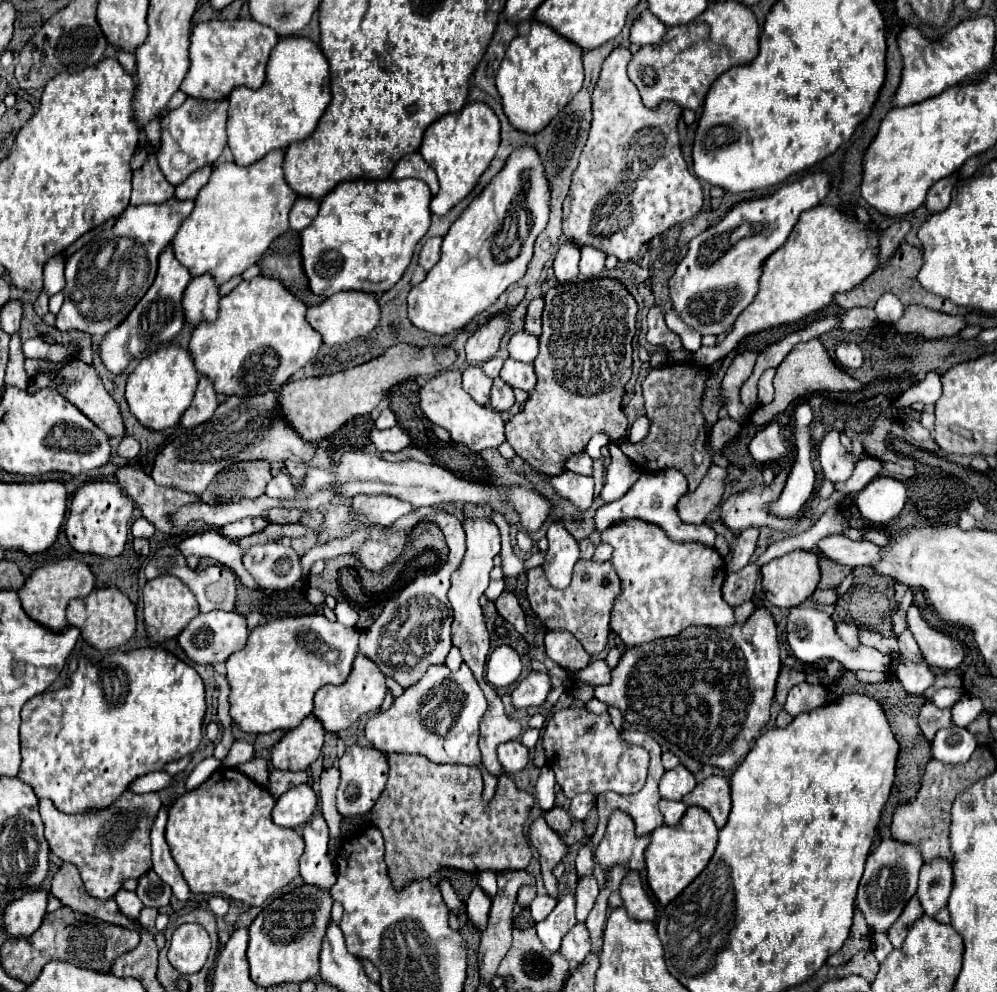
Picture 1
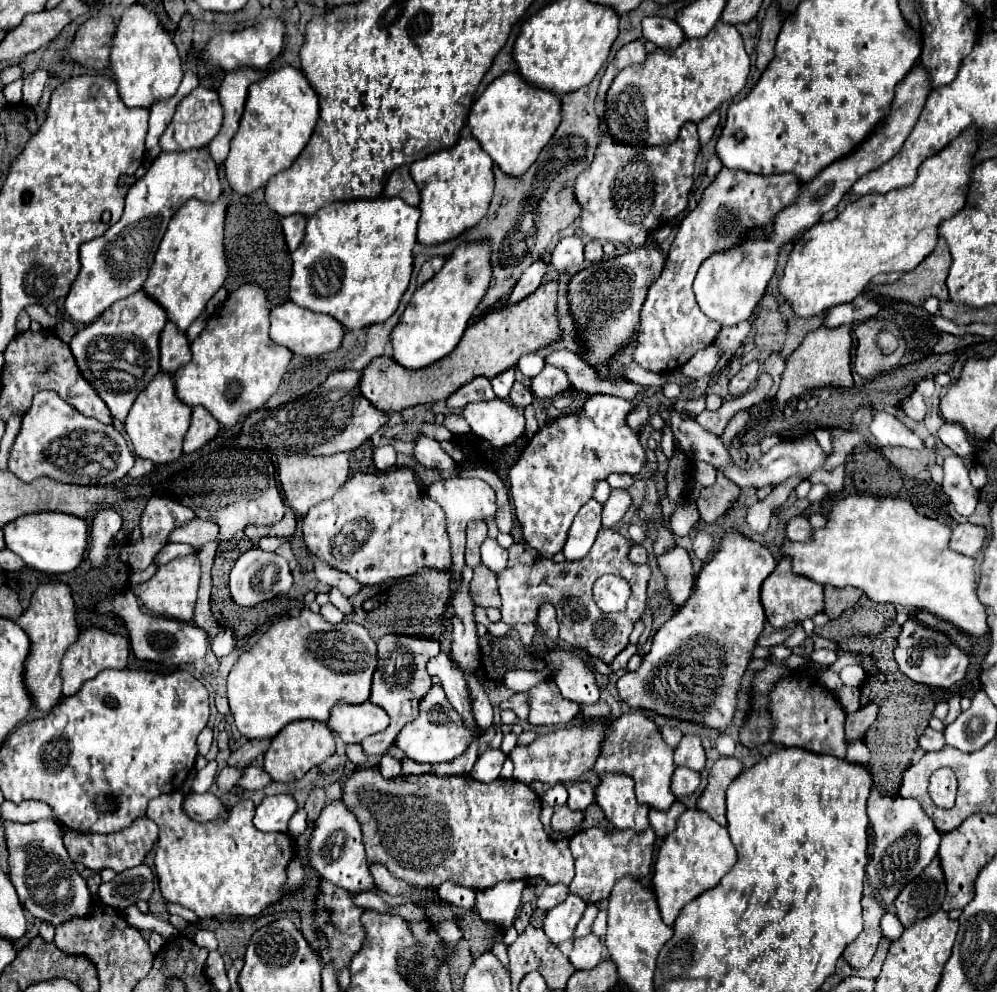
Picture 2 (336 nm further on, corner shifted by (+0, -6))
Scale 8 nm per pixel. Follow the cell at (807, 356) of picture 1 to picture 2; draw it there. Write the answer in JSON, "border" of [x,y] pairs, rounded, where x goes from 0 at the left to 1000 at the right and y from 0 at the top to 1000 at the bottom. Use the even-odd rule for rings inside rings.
{"border":[[[841,329],[841,331],[820,331],[808,337],[804,347],[794,355],[794,359],[788,363],[788,373],[784,377],[784,385],[778,397],[780,407],[792,403],[794,399],[804,397],[804,393],[812,391],[826,391],[826,389],[845,389],[855,391],[855,375],[853,375],[853,353],[855,353],[855,339],[853,329]]]}

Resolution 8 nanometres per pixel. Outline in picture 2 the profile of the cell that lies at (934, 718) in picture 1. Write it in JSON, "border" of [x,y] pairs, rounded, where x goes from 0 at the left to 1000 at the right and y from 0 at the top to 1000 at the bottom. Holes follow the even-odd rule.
{"border":[[[933,732],[927,736],[927,740],[923,742],[923,754],[927,758],[939,758],[939,756],[945,756],[947,754],[947,740],[945,738],[939,738],[935,736]]]}

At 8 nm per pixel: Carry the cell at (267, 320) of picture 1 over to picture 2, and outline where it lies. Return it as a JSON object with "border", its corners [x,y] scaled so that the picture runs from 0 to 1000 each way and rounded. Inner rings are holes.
{"border":[[[257,286],[241,288],[193,345],[193,363],[175,375],[179,401],[191,409],[207,409],[225,429],[235,429],[243,419],[263,411],[293,363],[293,355],[273,345],[269,333],[271,304],[265,292]]]}

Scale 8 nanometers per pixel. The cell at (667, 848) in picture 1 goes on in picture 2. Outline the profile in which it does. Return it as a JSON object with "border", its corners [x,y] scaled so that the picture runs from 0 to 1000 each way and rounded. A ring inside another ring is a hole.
{"border":[[[696,815],[682,823],[680,835],[664,847],[664,853],[656,871],[656,901],[664,927],[674,933],[682,917],[702,903],[712,893],[718,893],[738,871],[738,855],[730,843],[730,837],[716,829],[708,819]]]}

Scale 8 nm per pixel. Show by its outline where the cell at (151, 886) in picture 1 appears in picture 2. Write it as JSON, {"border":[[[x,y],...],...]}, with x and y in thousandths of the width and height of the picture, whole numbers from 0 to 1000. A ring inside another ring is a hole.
{"border":[[[140,871],[136,875],[120,879],[112,889],[100,891],[100,907],[112,915],[124,917],[138,907],[148,909],[152,905],[154,893],[156,893],[156,883],[150,877],[150,873]]]}

